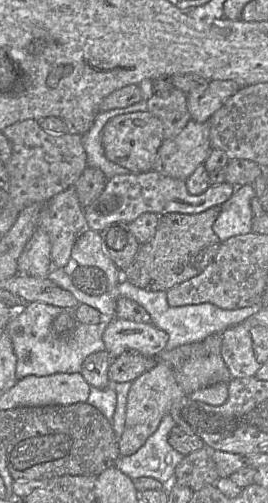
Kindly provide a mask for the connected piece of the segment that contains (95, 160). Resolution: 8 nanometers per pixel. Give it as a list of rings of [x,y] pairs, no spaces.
[[[141,100],[125,108],[99,112],[90,129],[81,136],[83,147],[86,152],[87,166],[100,169],[104,173],[106,179],[110,179],[116,175],[130,173],[129,170],[117,165],[106,157],[101,142],[101,131],[105,124],[115,116],[126,113],[146,112],[147,107],[147,101]]]

